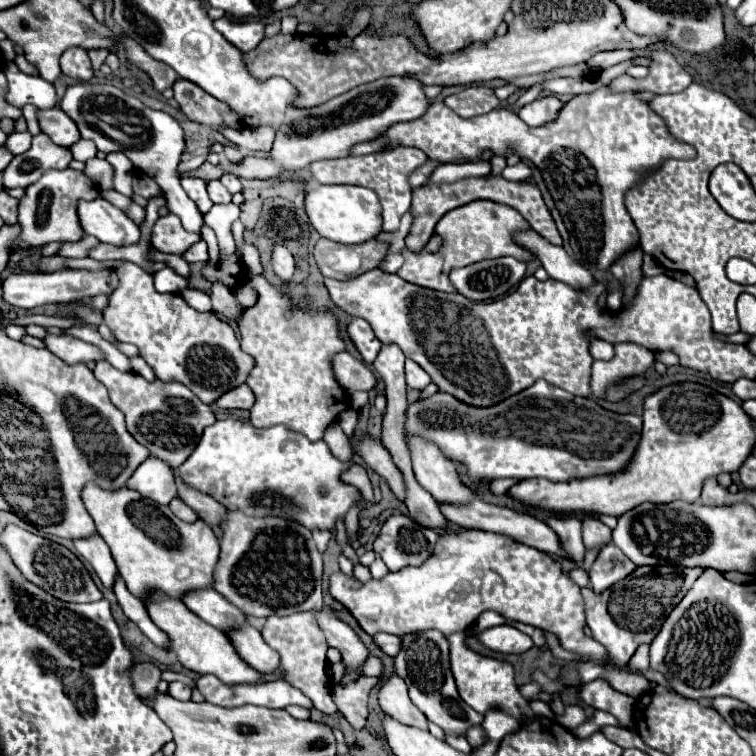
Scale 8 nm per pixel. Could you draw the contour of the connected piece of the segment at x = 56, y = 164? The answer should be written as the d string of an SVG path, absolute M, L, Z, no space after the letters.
M38 134L32 140L28 152L14 156L4 170L4 188L26 188L36 182L48 168L68 168L72 152L54 144L46 134Z

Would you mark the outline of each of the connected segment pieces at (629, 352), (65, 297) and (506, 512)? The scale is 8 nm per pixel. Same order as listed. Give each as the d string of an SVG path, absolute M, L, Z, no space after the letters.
M622 342L614 344L616 356L608 362L596 360L592 364L592 396L602 398L610 384L616 384L624 378L644 374L648 366L654 364L654 354L638 344Z
M60 270L50 274L10 274L2 282L4 298L8 304L24 310L32 310L42 304L68 304L100 294L112 294L118 288L118 276L114 270Z
M474 498L472 504L440 504L440 512L444 512L444 516L448 516L448 522L454 522L458 526L480 528L480 530L488 530L488 532L506 534L506 536L512 536L516 542L528 544L528 546L538 548L542 552L556 554L560 558L570 558L564 552L564 546L560 544L560 538L556 538L556 532L552 532L552 528L546 522L542 522L542 520L538 520L534 516L514 512L510 508L500 508L500 506L494 506L494 504L486 504L480 498Z

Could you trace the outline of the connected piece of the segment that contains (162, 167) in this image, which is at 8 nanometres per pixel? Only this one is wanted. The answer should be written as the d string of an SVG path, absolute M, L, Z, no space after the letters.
M78 82L68 86L60 108L76 122L82 138L92 140L100 152L124 152L136 170L142 170L164 190L168 210L182 220L182 226L190 232L200 232L200 210L182 190L178 174L178 164L186 150L184 130L170 114L148 108L136 96L126 94L114 84L100 82Z

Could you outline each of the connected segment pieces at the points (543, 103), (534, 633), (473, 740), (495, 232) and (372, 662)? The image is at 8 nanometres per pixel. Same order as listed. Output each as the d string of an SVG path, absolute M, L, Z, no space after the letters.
M548 96L548 98L542 98L542 100L534 100L532 104L526 104L522 110L520 110L520 118L532 126L532 128L538 128L540 124L548 124L552 120L556 120L558 112L562 108L562 102L554 96Z
M512 622L512 626L518 628L518 630L522 630L522 632L526 632L534 640L536 646L546 646L546 636L544 636L542 630L538 630L534 626L528 626L528 624L522 624L522 622Z
M476 726L469 729L466 738L472 749L475 749L485 741L485 734L480 726Z
M490 200L470 202L466 206L460 206L444 214L436 224L428 244L424 244L424 248L420 248L418 252L412 252L404 246L400 250L400 254L404 256L404 264L396 274L406 282L422 288L456 292L448 280L448 274L452 268L462 268L486 258L500 258L500 256L516 256L518 260L524 260L524 262L534 260L534 256L528 250L524 252L524 248L516 246L512 240L512 234L516 230L526 230L526 228L528 228L528 222L510 206L496 204Z
M372 658L368 662L364 662L364 668L360 668L360 676L382 676L382 662L378 658Z

